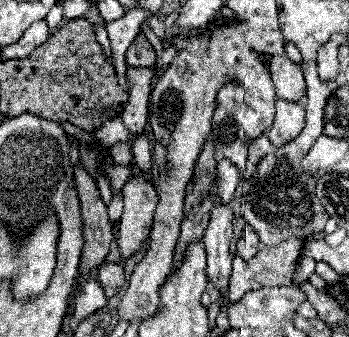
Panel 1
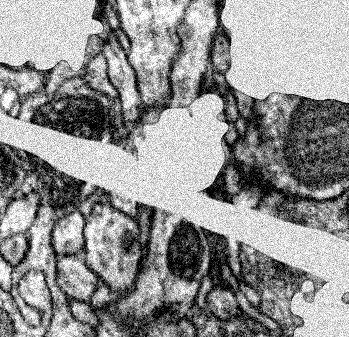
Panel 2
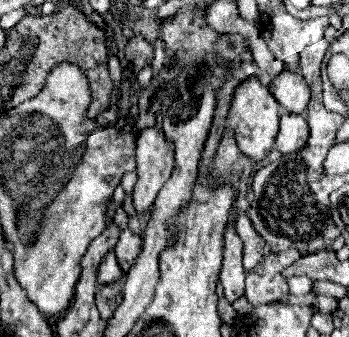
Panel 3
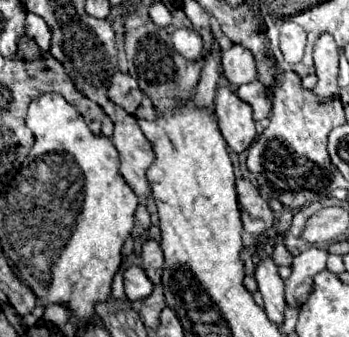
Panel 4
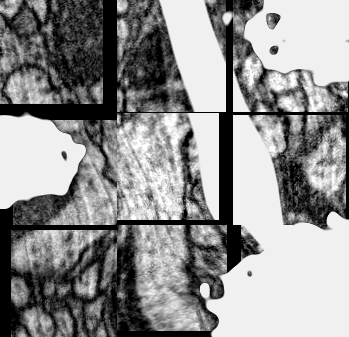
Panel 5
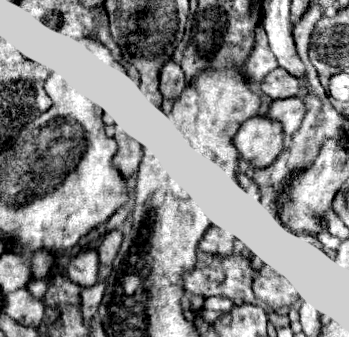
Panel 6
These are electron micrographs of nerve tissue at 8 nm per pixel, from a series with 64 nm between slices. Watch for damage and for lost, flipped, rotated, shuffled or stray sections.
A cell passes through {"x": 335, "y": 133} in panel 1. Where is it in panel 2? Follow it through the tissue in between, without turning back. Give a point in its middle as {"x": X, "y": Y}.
{"x": 11, "y": 249}

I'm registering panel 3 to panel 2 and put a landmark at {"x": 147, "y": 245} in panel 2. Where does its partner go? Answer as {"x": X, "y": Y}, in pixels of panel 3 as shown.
{"x": 221, "y": 104}

